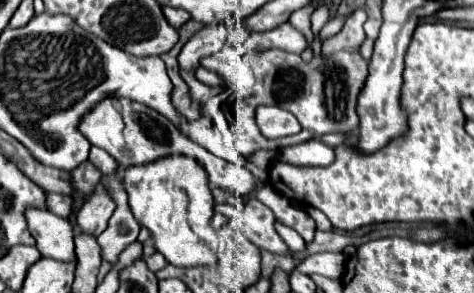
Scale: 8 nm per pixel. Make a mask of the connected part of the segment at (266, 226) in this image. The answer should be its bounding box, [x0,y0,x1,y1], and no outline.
[244,201,288,255]

